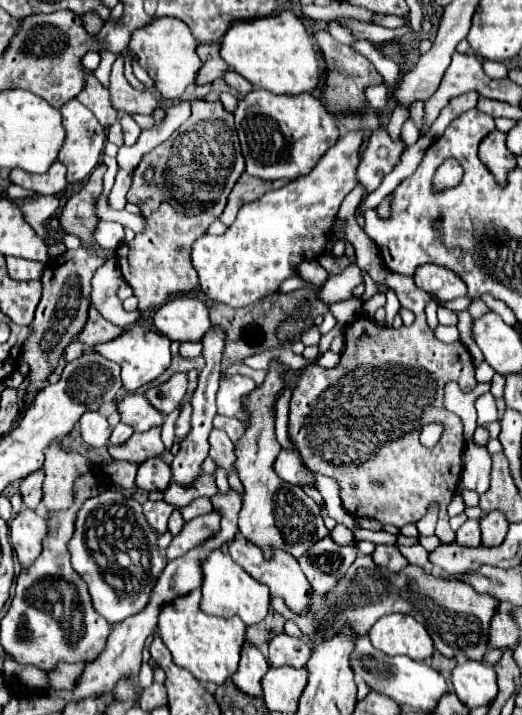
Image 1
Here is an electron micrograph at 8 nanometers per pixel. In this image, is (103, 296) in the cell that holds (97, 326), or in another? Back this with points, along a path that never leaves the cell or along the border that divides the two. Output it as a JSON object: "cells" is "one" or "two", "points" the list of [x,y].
{"cells":"two","points":[[92,305],[97,307],[103,318],[124,329]]}

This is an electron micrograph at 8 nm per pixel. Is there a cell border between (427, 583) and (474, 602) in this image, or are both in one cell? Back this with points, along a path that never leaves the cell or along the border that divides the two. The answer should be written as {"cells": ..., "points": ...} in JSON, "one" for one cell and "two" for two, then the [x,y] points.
{"cells":"one","points":[[448,603]]}

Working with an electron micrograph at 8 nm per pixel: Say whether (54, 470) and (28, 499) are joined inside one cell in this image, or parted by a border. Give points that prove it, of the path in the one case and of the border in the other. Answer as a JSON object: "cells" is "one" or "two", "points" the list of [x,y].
{"cells":"two","points":[[40,508],[40,503],[43,499],[42,487],[44,482],[44,472],[42,469]]}

